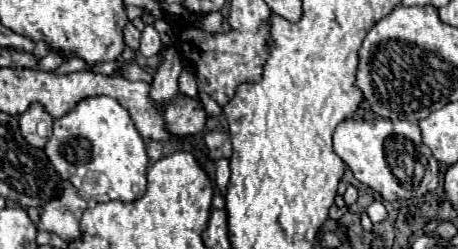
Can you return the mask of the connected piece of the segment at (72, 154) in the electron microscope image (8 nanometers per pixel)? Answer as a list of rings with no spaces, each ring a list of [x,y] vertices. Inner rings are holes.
[[[88,97],[68,115],[56,119],[44,153],[60,177],[68,179],[88,203],[132,203],[146,193],[146,143],[134,127],[130,113],[112,97]]]

